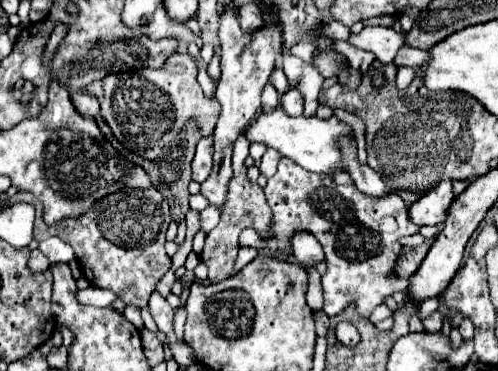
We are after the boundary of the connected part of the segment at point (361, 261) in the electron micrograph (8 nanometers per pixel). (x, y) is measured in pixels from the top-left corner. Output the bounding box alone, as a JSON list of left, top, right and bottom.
[240,158,418,318]

